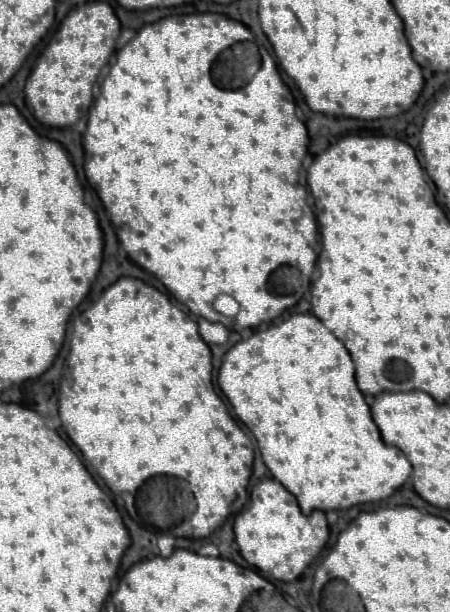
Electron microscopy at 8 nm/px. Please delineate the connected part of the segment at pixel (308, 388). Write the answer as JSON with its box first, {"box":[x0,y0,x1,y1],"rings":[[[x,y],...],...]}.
{"box":[217,314,411,514],"rings":[[[293,314],[289,320],[237,342],[221,360],[217,386],[227,396],[237,420],[257,438],[261,458],[273,478],[297,498],[305,514],[385,500],[411,476],[407,456],[399,448],[383,444],[355,384],[355,368],[347,348],[313,314]]]}

